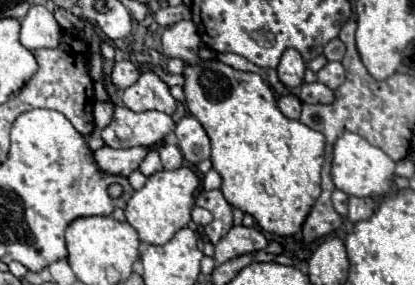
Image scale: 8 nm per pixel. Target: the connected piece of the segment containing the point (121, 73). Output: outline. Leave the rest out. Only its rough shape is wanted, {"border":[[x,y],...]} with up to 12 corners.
{"border":[[116,62],[110,80],[118,90],[132,86],[140,76],[138,64]]}

